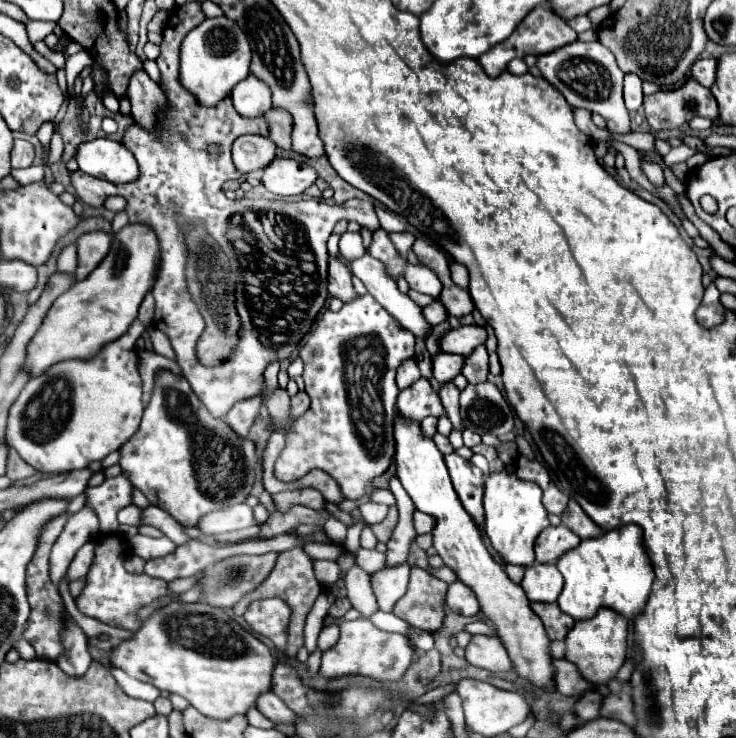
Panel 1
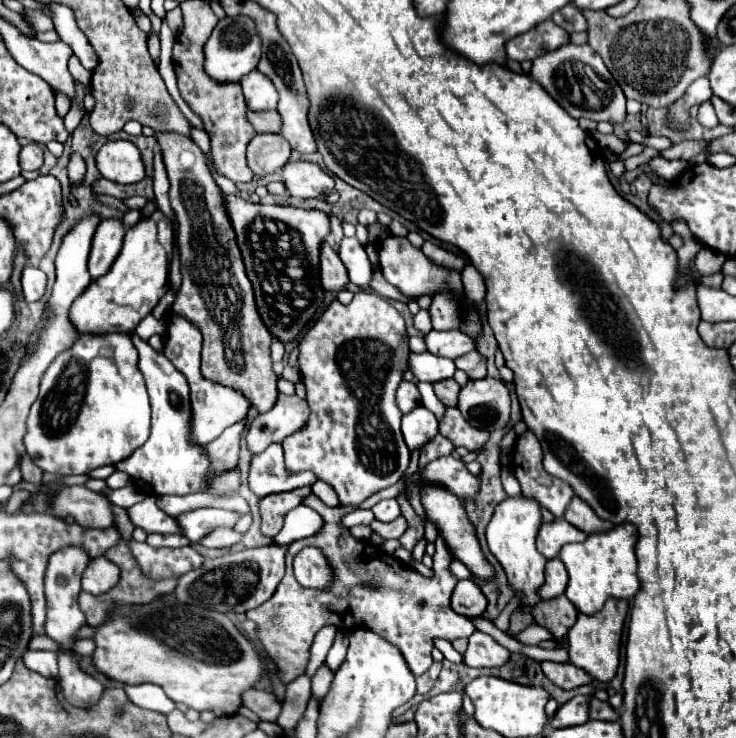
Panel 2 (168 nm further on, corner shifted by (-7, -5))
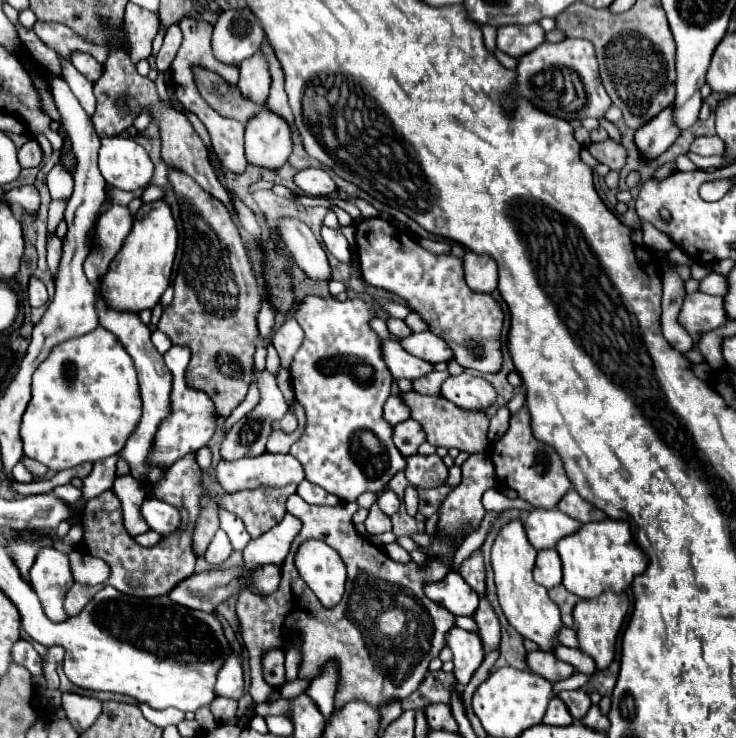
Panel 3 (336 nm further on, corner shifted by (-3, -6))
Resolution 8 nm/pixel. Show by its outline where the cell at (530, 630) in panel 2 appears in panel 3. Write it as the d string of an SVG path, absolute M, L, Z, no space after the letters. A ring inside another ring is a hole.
M562 628L559 631L559 636L557 636L559 643L561 645L570 647L570 648L579 648L579 643L577 639L576 630L574 628Z

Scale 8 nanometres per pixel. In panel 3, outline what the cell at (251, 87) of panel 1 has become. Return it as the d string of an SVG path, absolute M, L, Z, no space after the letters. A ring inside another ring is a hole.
M257 52L245 62L241 62L239 70L241 70L241 76L239 76L237 88L241 90L241 94L255 104L265 104L269 96L269 86L271 86L271 74L263 52Z

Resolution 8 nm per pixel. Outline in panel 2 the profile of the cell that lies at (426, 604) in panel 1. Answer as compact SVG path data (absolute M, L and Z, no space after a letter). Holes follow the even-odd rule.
M309 495L303 503L313 507L323 517L325 527L317 535L289 545L287 573L277 591L269 601L247 613L247 619L257 623L263 649L275 661L281 681L289 683L305 673L313 637L325 625L335 625L337 629L363 625L367 629L373 629L403 651L403 657L407 659L407 665L415 675L425 673L433 663L433 639L453 641L459 637L469 637L475 631L471 619L457 615L449 605L449 597L457 585L457 579L449 573L449 563L453 561L453 557L441 537L435 541L435 577L427 579L397 561L393 555L387 555L383 549L375 547L371 541L357 541L347 529L343 529L339 519L353 509L327 507L317 495ZM305 547L317 547L329 559L333 571L329 589L305 589L293 577L293 557Z

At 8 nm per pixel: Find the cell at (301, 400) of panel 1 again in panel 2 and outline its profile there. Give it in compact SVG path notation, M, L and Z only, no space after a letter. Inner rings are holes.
M279 395L269 413L259 413L247 429L247 447L253 453L265 451L271 443L281 443L285 437L299 431L309 419L309 405L297 395Z

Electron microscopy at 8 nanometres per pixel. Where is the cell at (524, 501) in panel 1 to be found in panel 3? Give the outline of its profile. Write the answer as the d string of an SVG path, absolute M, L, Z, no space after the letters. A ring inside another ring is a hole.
M509 522L507 526L503 526L503 530L499 532L491 548L491 564L495 572L497 596L499 596L503 614L523 638L533 640L543 652L553 652L559 646L557 636L559 636L559 630L563 628L563 620L561 620L559 606L549 598L547 588L539 586L533 580L535 556L537 556L537 550L529 544L521 522Z

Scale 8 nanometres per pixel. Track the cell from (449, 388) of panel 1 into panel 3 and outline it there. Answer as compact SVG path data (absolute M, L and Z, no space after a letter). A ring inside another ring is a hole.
M429 372L427 376L413 380L411 384L413 384L413 390L419 394L439 394L441 382L445 382L447 376L449 376L449 372Z

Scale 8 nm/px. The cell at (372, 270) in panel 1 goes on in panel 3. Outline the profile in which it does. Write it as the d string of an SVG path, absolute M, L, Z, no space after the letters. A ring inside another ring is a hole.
M323 226L323 228L321 228L321 238L323 238L325 248L327 248L337 260L341 260L341 262L349 262L349 260L351 260L349 244L347 244L345 236L343 236L339 230L333 230L333 228Z

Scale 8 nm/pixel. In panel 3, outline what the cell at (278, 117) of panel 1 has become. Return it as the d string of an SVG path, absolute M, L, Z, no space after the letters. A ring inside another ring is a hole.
M195 66L193 76L195 76L195 84L199 88L199 94L219 114L229 116L229 118L237 118L239 122L245 124L253 114L257 114L257 110L261 110L259 104L253 104L247 98L243 98L239 88L225 82L219 74Z

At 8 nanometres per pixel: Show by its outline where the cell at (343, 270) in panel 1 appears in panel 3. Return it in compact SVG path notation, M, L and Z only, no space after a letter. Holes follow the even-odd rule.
M279 218L275 224L279 238L285 248L293 254L295 264L313 280L329 280L331 268L327 254L319 240L313 236L311 228L297 218Z

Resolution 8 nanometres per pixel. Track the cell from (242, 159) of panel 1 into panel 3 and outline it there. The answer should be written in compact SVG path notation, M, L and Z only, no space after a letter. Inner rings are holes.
M267 106L245 124L247 162L263 168L281 168L293 150L287 120Z

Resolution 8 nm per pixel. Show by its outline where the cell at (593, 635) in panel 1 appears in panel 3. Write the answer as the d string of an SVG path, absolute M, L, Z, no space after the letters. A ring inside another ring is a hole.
M607 590L601 594L601 598L591 598L589 602L579 600L573 608L573 618L577 622L577 636L579 636L579 646L585 654L589 654L595 662L597 668L603 670L613 662L615 656L615 644L617 644L617 634L621 630L621 624L627 616L629 610L629 598L625 592L613 594L613 590Z

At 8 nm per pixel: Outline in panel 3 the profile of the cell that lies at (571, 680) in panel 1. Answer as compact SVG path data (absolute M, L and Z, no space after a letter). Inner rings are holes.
M533 650L533 652L527 652L527 666L533 674L539 674L543 678L547 678L551 684L559 682L559 680L565 680L569 678L575 668L567 662L561 662L559 658L555 658L553 654L545 654L543 650Z

